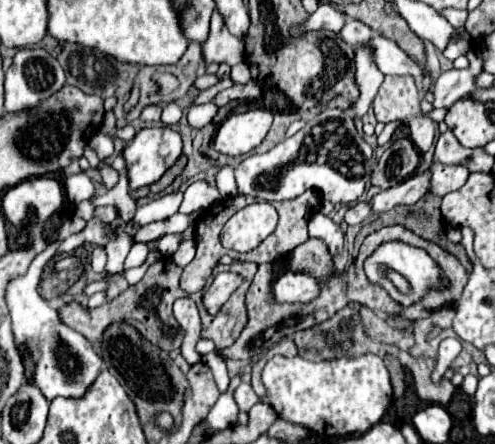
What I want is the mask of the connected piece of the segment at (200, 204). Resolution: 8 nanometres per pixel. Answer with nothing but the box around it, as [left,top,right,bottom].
[179,180,221,214]

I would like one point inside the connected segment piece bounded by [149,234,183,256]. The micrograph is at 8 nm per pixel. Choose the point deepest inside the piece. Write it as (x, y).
(168, 244)

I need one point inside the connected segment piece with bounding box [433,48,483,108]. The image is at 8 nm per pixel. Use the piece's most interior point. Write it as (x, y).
(451, 86)

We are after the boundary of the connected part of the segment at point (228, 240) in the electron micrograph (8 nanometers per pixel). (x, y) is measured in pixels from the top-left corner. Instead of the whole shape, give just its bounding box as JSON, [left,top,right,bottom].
[221,202,278,252]

